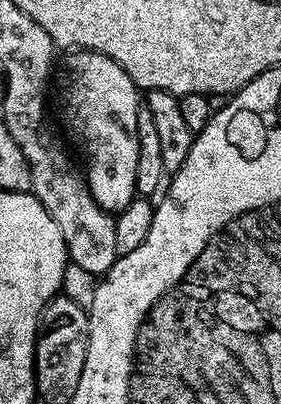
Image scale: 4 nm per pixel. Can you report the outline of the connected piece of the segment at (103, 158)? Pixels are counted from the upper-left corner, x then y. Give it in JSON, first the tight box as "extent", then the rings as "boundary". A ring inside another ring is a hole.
{"extent":[65,51,139,215],"boundary":[[[77,51],[70,57],[73,58],[65,69],[65,125],[77,136],[78,143],[85,145],[85,153],[89,156],[87,180],[91,195],[99,207],[116,215],[138,196],[135,166],[139,163],[139,90],[127,71],[107,55]]]}

